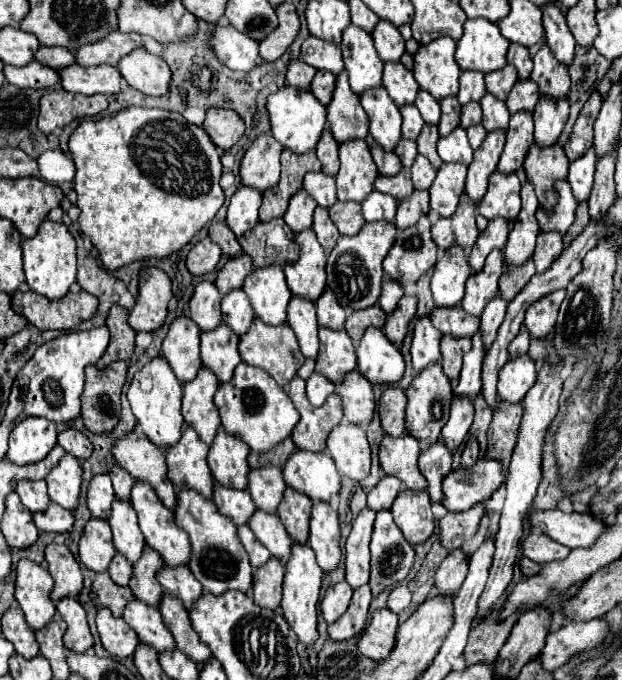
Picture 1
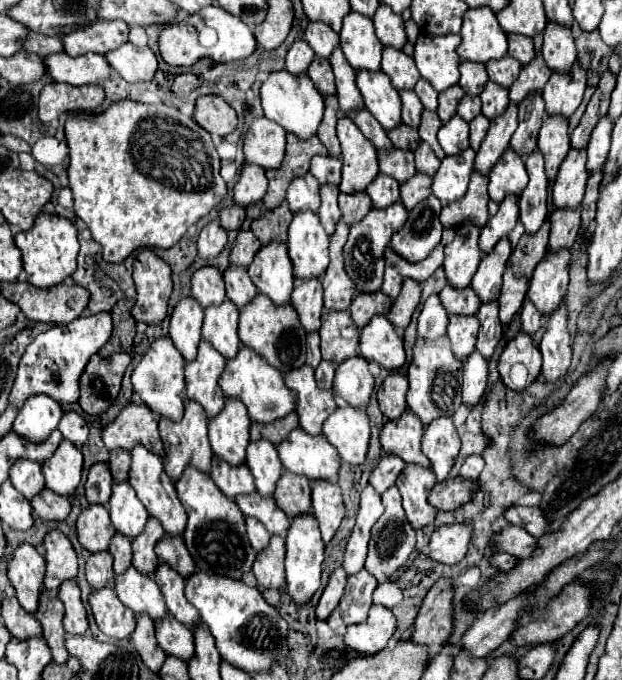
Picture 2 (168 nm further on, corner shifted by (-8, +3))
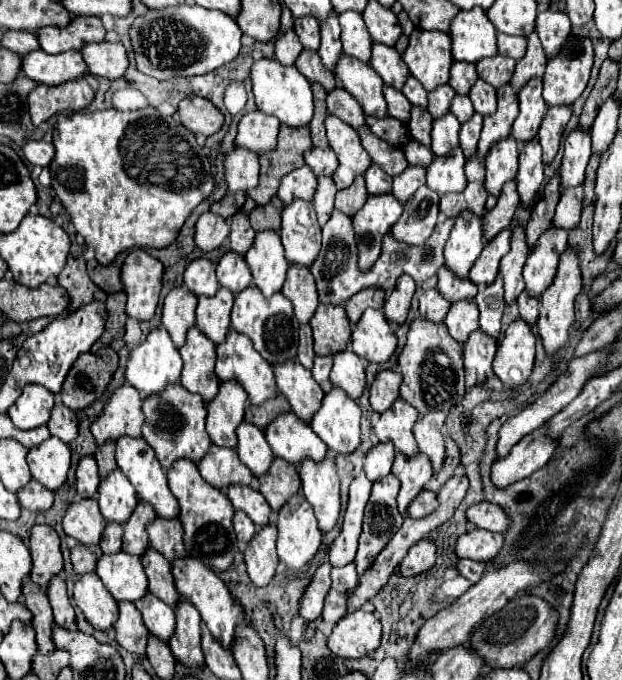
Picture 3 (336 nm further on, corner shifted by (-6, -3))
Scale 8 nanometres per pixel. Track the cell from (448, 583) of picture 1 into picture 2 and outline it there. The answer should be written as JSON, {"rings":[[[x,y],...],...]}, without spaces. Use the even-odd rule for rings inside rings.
{"rings":[[[437,581],[423,599],[419,617],[415,619],[411,641],[427,647],[427,661],[439,655],[441,647],[447,643],[447,637],[451,635],[453,629],[451,597],[453,597],[451,585],[447,585],[447,581]]]}

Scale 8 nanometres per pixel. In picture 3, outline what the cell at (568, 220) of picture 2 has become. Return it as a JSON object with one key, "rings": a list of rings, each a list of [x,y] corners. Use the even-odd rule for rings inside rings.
{"rings":[[[583,187],[563,189],[553,217],[553,227],[561,227],[565,231],[575,229],[581,219],[581,209],[583,209]]]}

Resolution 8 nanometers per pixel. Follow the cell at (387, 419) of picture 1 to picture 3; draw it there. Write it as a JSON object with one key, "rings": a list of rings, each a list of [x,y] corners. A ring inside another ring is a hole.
{"rings":[[[381,371],[371,389],[369,389],[369,401],[373,411],[383,413],[387,411],[397,399],[399,399],[399,387],[401,387],[401,375],[395,371]]]}

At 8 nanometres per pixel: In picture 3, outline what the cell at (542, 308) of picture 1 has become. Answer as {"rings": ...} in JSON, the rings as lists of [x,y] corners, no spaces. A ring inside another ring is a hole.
{"rings":[[[547,229],[537,245],[531,249],[529,259],[523,267],[523,279],[525,279],[525,291],[529,295],[541,297],[549,283],[553,283],[553,275],[559,267],[561,253],[567,249],[567,233],[563,229]]]}

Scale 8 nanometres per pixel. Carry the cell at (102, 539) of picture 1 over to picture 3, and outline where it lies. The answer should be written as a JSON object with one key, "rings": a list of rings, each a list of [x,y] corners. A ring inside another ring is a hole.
{"rings":[[[83,499],[79,503],[71,503],[63,517],[65,533],[73,537],[77,543],[85,545],[99,545],[105,527],[107,521],[99,511],[97,499]]]}

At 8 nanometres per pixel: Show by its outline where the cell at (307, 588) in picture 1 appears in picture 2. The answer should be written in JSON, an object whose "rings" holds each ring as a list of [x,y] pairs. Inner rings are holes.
{"rings":[[[303,513],[291,519],[287,537],[285,537],[285,571],[287,571],[287,591],[297,603],[309,601],[309,597],[317,591],[321,583],[321,563],[323,563],[323,547],[319,533],[319,523],[313,513]]]}

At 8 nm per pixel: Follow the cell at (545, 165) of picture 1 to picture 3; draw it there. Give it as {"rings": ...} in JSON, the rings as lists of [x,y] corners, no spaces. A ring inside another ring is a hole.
{"rings":[[[549,107],[547,115],[541,123],[541,129],[539,129],[539,141],[543,147],[543,163],[545,165],[549,165],[555,159],[569,117],[571,117],[569,107]]]}

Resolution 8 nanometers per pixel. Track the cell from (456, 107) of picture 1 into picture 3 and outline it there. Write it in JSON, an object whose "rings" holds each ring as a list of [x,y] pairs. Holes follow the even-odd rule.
{"rings":[[[441,85],[441,87],[437,87],[435,91],[429,93],[429,107],[427,107],[427,111],[433,115],[433,119],[441,119],[443,115],[447,115],[449,105],[451,105],[455,95],[457,93],[453,91],[451,85]]]}

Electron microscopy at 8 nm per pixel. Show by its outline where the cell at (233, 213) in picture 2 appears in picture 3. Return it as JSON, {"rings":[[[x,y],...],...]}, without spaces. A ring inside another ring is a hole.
{"rings":[[[227,193],[219,203],[213,203],[213,205],[211,205],[211,213],[223,215],[223,219],[229,221],[237,211],[241,211],[245,199],[247,199],[247,197],[245,197],[243,193]]]}

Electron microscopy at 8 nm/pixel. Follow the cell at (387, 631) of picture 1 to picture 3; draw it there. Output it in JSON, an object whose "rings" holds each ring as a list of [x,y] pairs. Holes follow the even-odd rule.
{"rings":[[[353,611],[333,627],[327,645],[345,659],[371,655],[381,645],[381,621],[369,611]]]}

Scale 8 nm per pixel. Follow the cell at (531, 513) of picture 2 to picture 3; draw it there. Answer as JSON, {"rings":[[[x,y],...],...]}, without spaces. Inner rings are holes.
{"rings":[[[487,501],[469,507],[467,519],[475,527],[481,527],[493,533],[505,533],[509,529],[509,519],[505,511],[501,511],[501,507],[497,507],[495,503],[487,503]]]}

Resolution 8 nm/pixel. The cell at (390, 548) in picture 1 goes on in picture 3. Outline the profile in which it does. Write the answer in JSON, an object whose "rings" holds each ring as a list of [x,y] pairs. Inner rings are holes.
{"rings":[[[387,475],[385,479],[373,483],[373,491],[371,491],[371,499],[365,507],[365,519],[363,519],[363,533],[359,537],[359,551],[355,557],[355,567],[359,575],[365,575],[365,571],[369,571],[369,567],[373,565],[373,559],[387,547],[389,539],[401,529],[403,525],[403,517],[397,511],[397,491],[399,491],[399,479],[393,475]]]}

